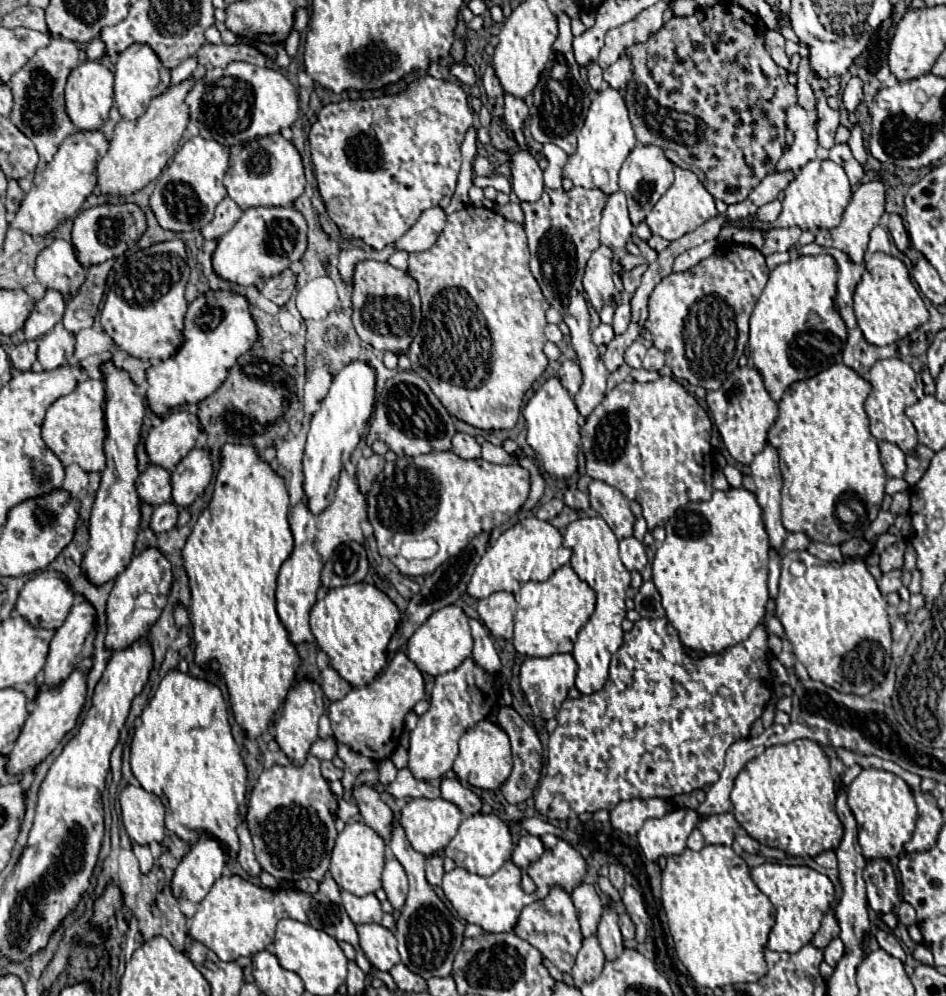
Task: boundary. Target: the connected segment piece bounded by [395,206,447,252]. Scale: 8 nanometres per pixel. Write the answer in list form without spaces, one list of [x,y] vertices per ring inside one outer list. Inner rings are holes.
[[[439,206],[425,210],[417,218],[417,222],[409,228],[409,232],[405,232],[395,242],[395,248],[405,250],[405,252],[429,250],[437,242],[437,236],[443,232],[445,222],[447,222],[447,214]]]

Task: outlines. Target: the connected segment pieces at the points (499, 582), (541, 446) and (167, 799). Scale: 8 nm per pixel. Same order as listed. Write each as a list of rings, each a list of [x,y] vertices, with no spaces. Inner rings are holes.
[[[529,516],[521,522],[517,522],[515,526],[507,528],[483,554],[481,562],[477,564],[473,578],[467,586],[467,594],[481,600],[493,592],[519,592],[521,584],[535,580],[547,580],[557,568],[561,568],[563,564],[567,564],[571,558],[571,550],[563,546],[563,536],[561,532],[551,526],[549,522],[537,520],[535,516]]]
[[[553,376],[531,396],[523,408],[523,416],[527,420],[527,442],[541,460],[543,470],[557,480],[569,478],[577,470],[577,452],[581,442],[579,410],[573,402],[573,396]]]
[[[177,668],[169,670],[159,682],[153,698],[141,712],[143,724],[135,730],[131,742],[130,766],[139,784],[155,792],[165,806],[165,824],[181,840],[195,842],[199,832],[221,840],[229,848],[229,856],[235,858],[239,852],[239,840],[235,826],[241,822],[239,804],[245,802],[247,792],[247,770],[241,760],[239,748],[231,736],[231,726],[227,720],[227,704],[221,690],[201,678],[195,678]]]

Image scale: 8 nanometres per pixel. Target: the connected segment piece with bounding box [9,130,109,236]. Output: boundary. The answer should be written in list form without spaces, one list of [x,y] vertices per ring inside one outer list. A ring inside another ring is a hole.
[[[75,132],[63,140],[53,160],[35,174],[31,190],[23,196],[23,202],[19,210],[15,212],[15,218],[11,220],[11,228],[17,228],[31,236],[47,236],[51,230],[55,230],[61,222],[77,215],[82,204],[93,192],[96,184],[95,166],[99,158],[107,152],[107,138],[103,132]]]

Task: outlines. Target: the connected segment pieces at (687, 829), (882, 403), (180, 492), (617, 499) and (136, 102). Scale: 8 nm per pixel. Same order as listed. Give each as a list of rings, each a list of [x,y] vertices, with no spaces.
[[[677,808],[667,812],[663,818],[649,818],[639,830],[639,844],[651,860],[681,854],[697,822],[699,814],[691,808]]]
[[[889,358],[873,364],[869,372],[869,382],[871,382],[871,394],[865,400],[865,412],[871,420],[871,434],[877,440],[897,444],[903,452],[915,450],[915,446],[919,444],[917,430],[913,422],[905,416],[905,408],[925,397],[924,384],[918,373],[909,364],[901,362],[899,358]]]
[[[199,448],[191,450],[191,454],[187,454],[187,458],[183,458],[183,462],[175,466],[175,470],[171,470],[173,504],[179,508],[191,506],[209,486],[211,476],[213,476],[213,468],[211,468],[209,452]]]
[[[593,480],[589,484],[591,506],[601,514],[601,518],[609,524],[619,540],[633,536],[635,516],[629,510],[629,500],[613,486]]]
[[[133,44],[125,52],[119,54],[115,62],[115,92],[113,92],[113,104],[117,106],[119,114],[125,120],[135,120],[145,114],[151,98],[163,94],[169,88],[169,70],[163,68],[157,54],[147,44]]]

